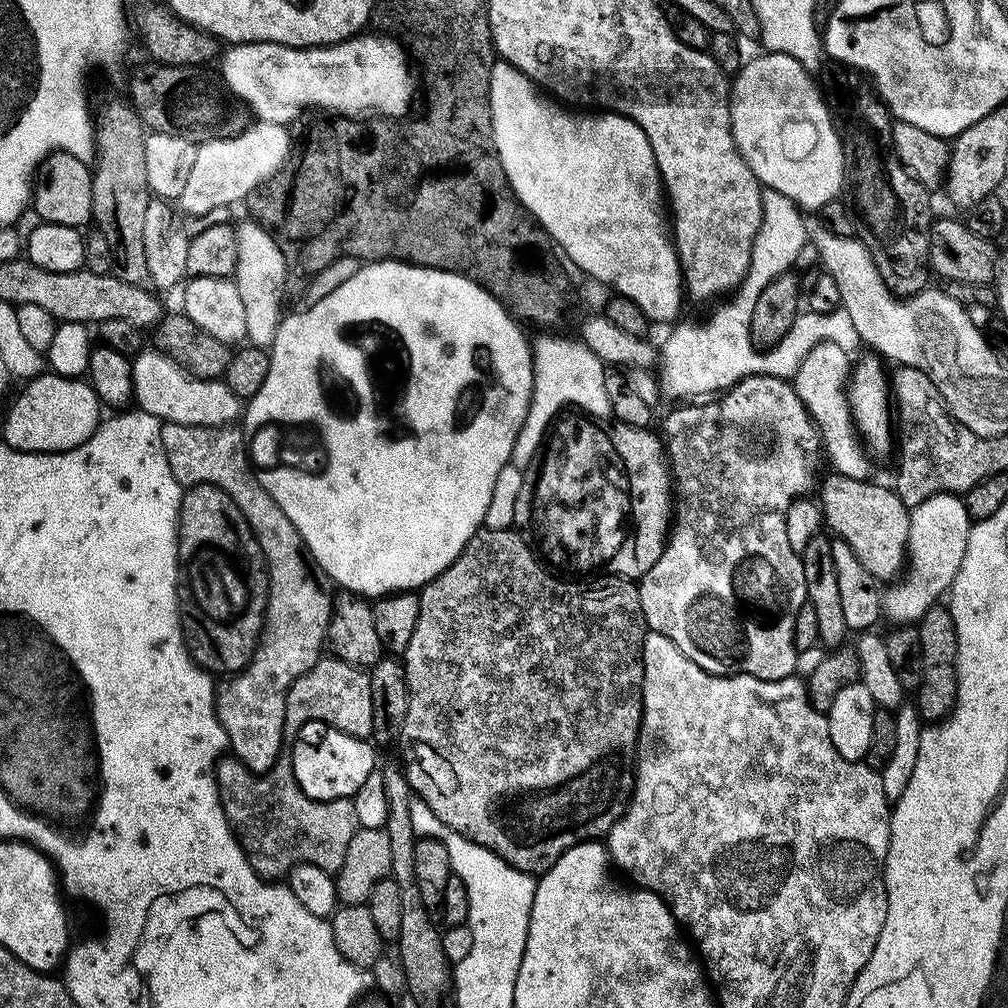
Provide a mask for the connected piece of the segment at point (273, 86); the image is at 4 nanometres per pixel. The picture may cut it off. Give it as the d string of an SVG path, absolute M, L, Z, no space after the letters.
M357 34L341 44L322 48L288 48L284 44L238 44L221 55L218 65L224 71L228 88L248 104L247 111L266 124L291 125L300 108L313 104L329 108L332 114L379 114L393 118L409 115L412 95L418 84L408 73L405 49L383 34Z

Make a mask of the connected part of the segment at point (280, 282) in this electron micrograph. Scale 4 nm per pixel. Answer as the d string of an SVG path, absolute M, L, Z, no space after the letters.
M244 218L241 224L235 225L238 238L238 262L236 263L236 275L234 277L238 286L238 294L242 297L242 306L246 310L247 339L255 347L267 349L276 336L276 331L282 319L280 312L280 299L284 296L284 280L288 276L288 267L282 258L282 250L278 250L278 242L255 220Z

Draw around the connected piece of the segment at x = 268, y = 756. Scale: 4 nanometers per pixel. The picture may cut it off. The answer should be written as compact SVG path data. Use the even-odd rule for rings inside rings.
M164 422L160 425L160 433L160 445L164 448L172 477L182 486L213 484L225 492L238 506L268 563L268 605L262 615L260 644L251 662L241 672L235 673L224 689L221 687L217 691L216 717L228 735L231 755L252 772L271 772L281 759L280 747L286 744L286 694L296 679L322 658L334 596L324 589L325 581L318 575L294 522L290 522L286 510L270 498L254 468L252 472L248 448L244 445L246 436L239 427L203 428Z

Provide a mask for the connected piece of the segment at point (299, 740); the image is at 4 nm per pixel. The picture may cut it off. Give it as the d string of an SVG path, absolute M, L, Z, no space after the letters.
M311 720L303 724L297 736L290 742L290 748L290 763L296 785L315 800L346 800L355 796L362 782L366 782L366 778L370 778L370 774L378 768L377 749L367 739L343 733L326 722Z

